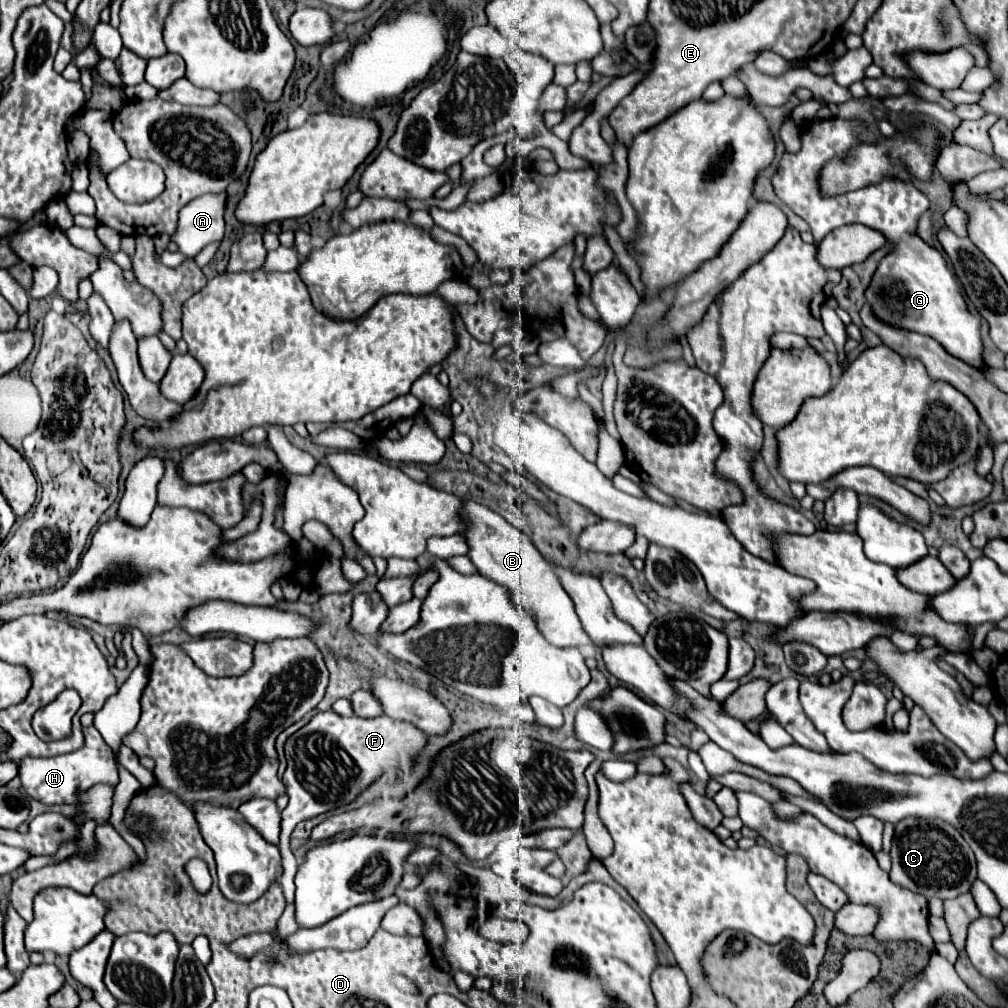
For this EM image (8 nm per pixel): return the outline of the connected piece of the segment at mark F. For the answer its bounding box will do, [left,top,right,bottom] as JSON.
[279,712,426,904]

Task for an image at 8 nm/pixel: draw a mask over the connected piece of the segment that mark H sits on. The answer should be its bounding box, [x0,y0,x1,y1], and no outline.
[20,726,118,804]

